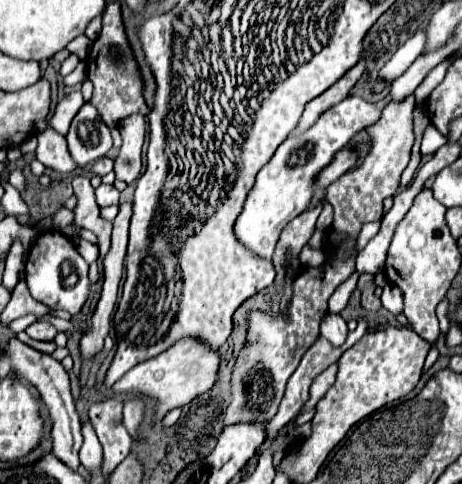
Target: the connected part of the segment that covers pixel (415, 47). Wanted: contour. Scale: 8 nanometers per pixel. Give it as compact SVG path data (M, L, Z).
M420 28L412 38L408 38L398 50L396 54L384 64L384 68L378 72L378 78L380 80L386 80L386 82L392 82L396 76L400 76L418 56L420 52L424 50L424 30Z

